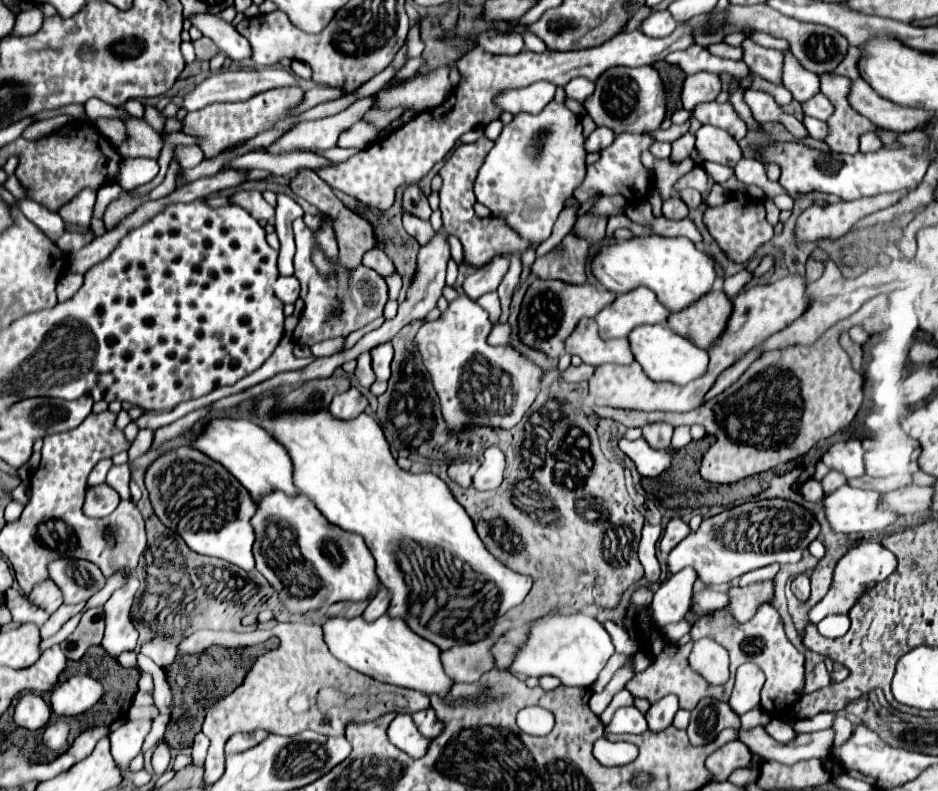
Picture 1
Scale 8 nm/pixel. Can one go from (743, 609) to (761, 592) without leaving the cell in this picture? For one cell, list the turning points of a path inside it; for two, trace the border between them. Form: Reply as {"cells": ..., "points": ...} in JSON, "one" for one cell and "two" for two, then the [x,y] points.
{"cells":"one","points":[[750,601]]}

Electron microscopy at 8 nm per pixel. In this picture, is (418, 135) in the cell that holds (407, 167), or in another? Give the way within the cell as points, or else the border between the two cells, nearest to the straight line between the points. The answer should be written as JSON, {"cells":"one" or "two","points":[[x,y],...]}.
{"cells":"one","points":[[415,165]]}

